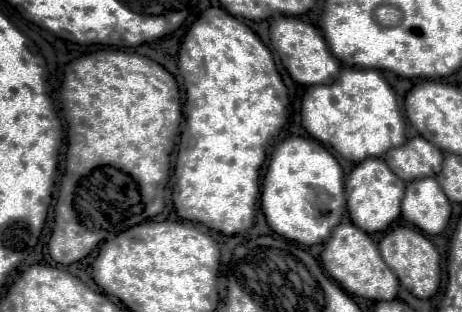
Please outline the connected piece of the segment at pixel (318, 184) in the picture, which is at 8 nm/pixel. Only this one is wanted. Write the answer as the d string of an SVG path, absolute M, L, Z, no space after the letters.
M288 137L272 153L260 201L268 225L278 235L302 245L324 243L346 209L342 167L316 139Z

